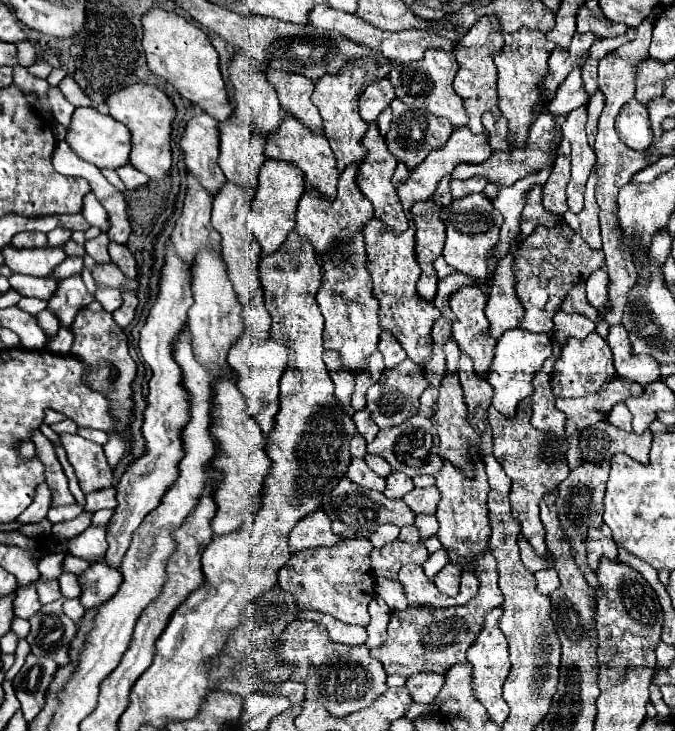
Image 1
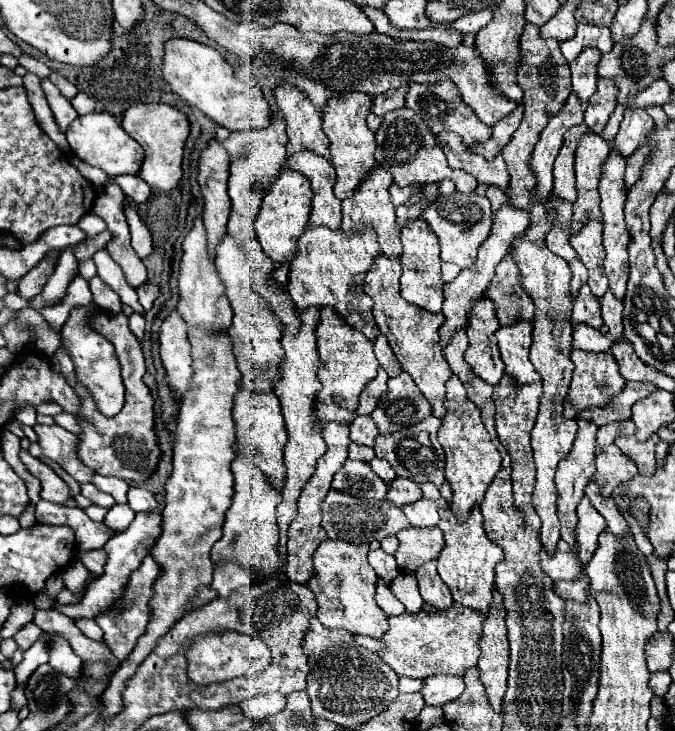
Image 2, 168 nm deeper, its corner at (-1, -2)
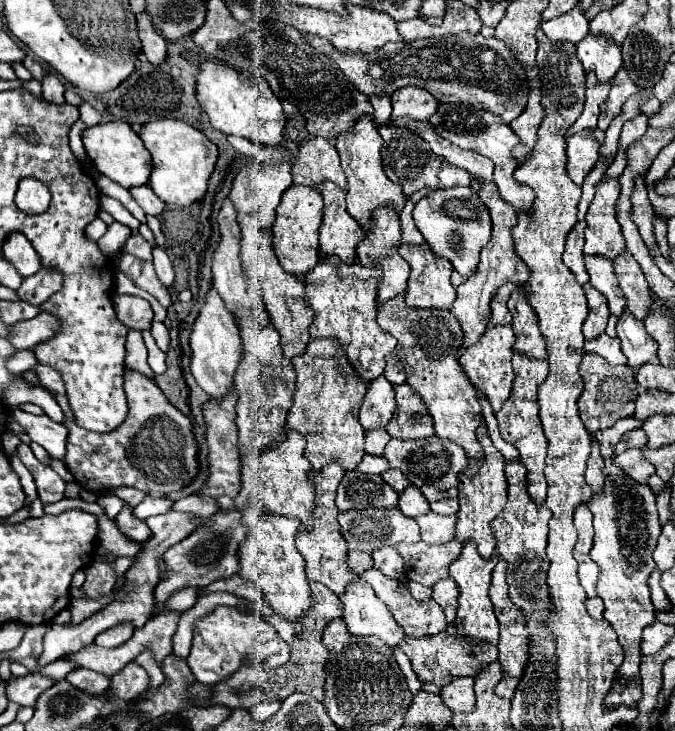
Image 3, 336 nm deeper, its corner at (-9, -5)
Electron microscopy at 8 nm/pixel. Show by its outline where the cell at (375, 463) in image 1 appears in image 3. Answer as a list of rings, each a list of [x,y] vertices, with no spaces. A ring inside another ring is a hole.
[[[387,470],[387,472],[381,474],[381,478],[383,478],[395,492],[401,492],[401,490],[405,490],[405,488],[409,486],[409,482],[407,482],[407,478],[403,476],[401,470]]]

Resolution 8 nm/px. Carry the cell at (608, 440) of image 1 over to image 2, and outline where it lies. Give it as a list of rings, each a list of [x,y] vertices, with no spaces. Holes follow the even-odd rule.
[[[633,435],[631,437],[619,437],[615,439],[615,445],[637,463],[639,473],[653,475],[655,473],[655,445],[659,443],[659,437],[653,435],[645,443],[639,443]]]

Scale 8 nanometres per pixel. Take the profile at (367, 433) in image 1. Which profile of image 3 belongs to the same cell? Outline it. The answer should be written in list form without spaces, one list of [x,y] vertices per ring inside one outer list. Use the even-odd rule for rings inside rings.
[[[379,428],[379,430],[367,430],[365,432],[365,452],[381,456],[389,440],[391,440],[391,436],[383,428]]]

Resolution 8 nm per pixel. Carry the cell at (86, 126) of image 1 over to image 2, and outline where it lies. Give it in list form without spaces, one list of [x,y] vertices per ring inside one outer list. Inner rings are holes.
[[[89,113],[89,115],[77,117],[69,125],[69,129],[65,131],[65,137],[67,137],[73,153],[81,161],[103,169],[109,177],[117,177],[117,175],[123,175],[123,173],[127,173],[127,175],[139,173],[139,169],[141,169],[141,163],[143,163],[143,157],[145,157],[141,145],[123,131],[123,127],[117,123],[117,119],[113,115]]]

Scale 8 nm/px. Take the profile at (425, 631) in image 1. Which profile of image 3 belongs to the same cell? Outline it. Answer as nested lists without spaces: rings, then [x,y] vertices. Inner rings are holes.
[[[455,622],[447,626],[447,630],[433,634],[433,636],[405,636],[399,642],[401,650],[409,656],[413,670],[421,682],[433,682],[437,686],[443,686],[451,682],[451,678],[457,676],[477,676],[479,670],[483,670],[487,664],[497,660],[497,644],[487,642],[487,640],[477,640],[475,638],[463,638],[457,634]]]

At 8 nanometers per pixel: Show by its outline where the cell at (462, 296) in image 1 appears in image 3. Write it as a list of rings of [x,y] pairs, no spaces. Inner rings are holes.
[[[491,326],[491,328],[485,330],[485,334],[481,336],[481,340],[477,344],[473,344],[465,350],[463,358],[459,360],[465,376],[469,378],[469,382],[491,400],[491,406],[493,406],[495,412],[509,398],[511,384],[513,384],[513,378],[515,378],[513,368],[511,368],[511,358],[513,358],[511,342],[515,342],[511,326]]]

